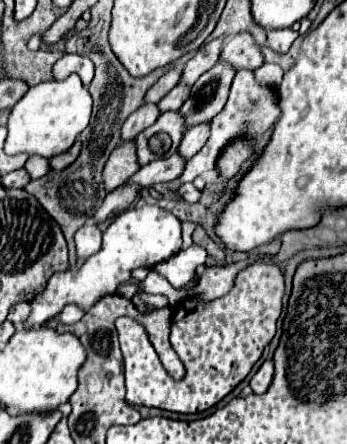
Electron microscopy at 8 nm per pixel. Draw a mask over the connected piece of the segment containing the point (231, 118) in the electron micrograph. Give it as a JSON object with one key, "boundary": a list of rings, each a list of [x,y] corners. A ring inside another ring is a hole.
{"boundary":[[[241,69],[235,73],[233,85],[231,85],[231,93],[229,99],[223,107],[221,113],[217,113],[217,117],[213,117],[213,121],[209,123],[211,127],[211,135],[207,139],[207,143],[201,147],[201,151],[191,157],[185,163],[183,173],[179,175],[179,183],[189,183],[193,181],[197,175],[215,169],[215,161],[217,161],[217,153],[221,153],[221,145],[227,145],[233,137],[247,135],[247,137],[261,137],[279,117],[279,105],[277,105],[277,89],[275,87],[263,87],[253,79],[253,73],[247,69]]]}

